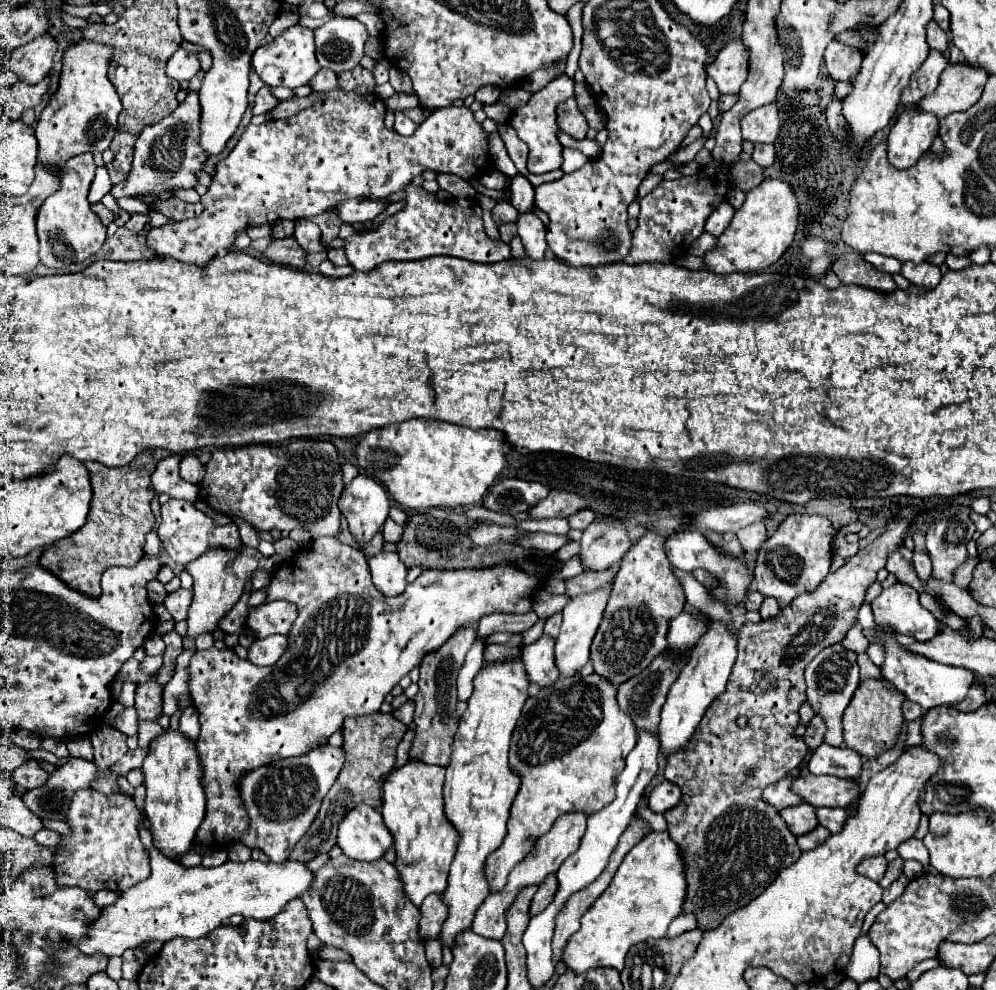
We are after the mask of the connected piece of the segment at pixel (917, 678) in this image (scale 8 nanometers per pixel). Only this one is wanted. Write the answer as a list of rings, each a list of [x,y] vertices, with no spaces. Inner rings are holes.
[[[862,603],[860,611],[858,611],[858,623],[872,631],[878,637],[878,645],[884,647],[884,665],[882,665],[882,675],[884,679],[888,679],[904,697],[908,697],[910,701],[922,705],[924,711],[938,707],[938,705],[954,705],[958,701],[962,701],[968,693],[968,687],[976,681],[974,673],[962,667],[952,667],[952,665],[942,665],[936,663],[924,655],[912,653],[908,651],[904,645],[900,645],[896,641],[896,633],[890,627],[880,627],[874,621],[874,613],[872,613],[872,605],[870,603]]]

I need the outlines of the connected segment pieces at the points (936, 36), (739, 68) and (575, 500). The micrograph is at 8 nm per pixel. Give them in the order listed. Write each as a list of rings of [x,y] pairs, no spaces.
[[[930,21],[930,25],[926,27],[928,29],[928,45],[930,49],[938,49],[938,51],[946,51],[948,47],[948,35],[938,27],[936,21]]]
[[[742,41],[728,43],[712,65],[706,67],[706,73],[716,81],[720,93],[738,95],[742,83],[746,81],[748,61],[746,61],[746,47]]]
[[[552,489],[550,495],[538,503],[534,509],[530,509],[532,519],[546,519],[546,517],[570,517],[578,513],[580,509],[588,507],[588,501],[580,497],[578,493],[570,491],[558,491]]]

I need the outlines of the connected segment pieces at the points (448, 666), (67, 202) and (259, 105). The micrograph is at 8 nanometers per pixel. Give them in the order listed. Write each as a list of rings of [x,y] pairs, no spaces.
[[[476,625],[470,629],[462,629],[462,633],[454,633],[450,637],[448,645],[442,649],[428,653],[422,659],[420,665],[420,691],[414,697],[416,703],[416,713],[414,713],[414,723],[416,723],[416,739],[410,751],[410,757],[418,757],[422,761],[428,761],[432,765],[442,765],[446,767],[450,763],[450,741],[458,729],[458,715],[456,715],[456,677],[458,671],[464,663],[464,657],[472,643],[476,641]]]
[[[82,153],[80,157],[72,157],[60,175],[60,189],[48,197],[38,211],[38,239],[40,239],[40,261],[46,267],[68,267],[72,263],[82,263],[106,241],[106,227],[92,213],[88,203],[88,189],[94,179],[94,159],[92,153]]]
[[[264,85],[258,93],[256,93],[256,99],[254,99],[254,109],[252,113],[254,115],[260,115],[260,113],[268,113],[272,111],[280,101],[272,95],[272,89],[268,85]]]

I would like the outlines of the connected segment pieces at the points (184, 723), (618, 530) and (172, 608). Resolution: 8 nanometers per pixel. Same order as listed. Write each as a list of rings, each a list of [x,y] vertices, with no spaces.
[[[194,705],[186,707],[182,717],[180,717],[180,731],[190,737],[190,739],[196,739],[198,733],[200,733],[200,723],[198,723],[198,711],[194,709]]]
[[[600,515],[580,539],[580,557],[586,569],[602,571],[614,567],[630,549],[626,525],[610,515]]]
[[[178,589],[174,593],[168,593],[164,599],[164,607],[170,611],[174,621],[184,621],[188,615],[188,607],[192,603],[192,591],[190,589]]]

